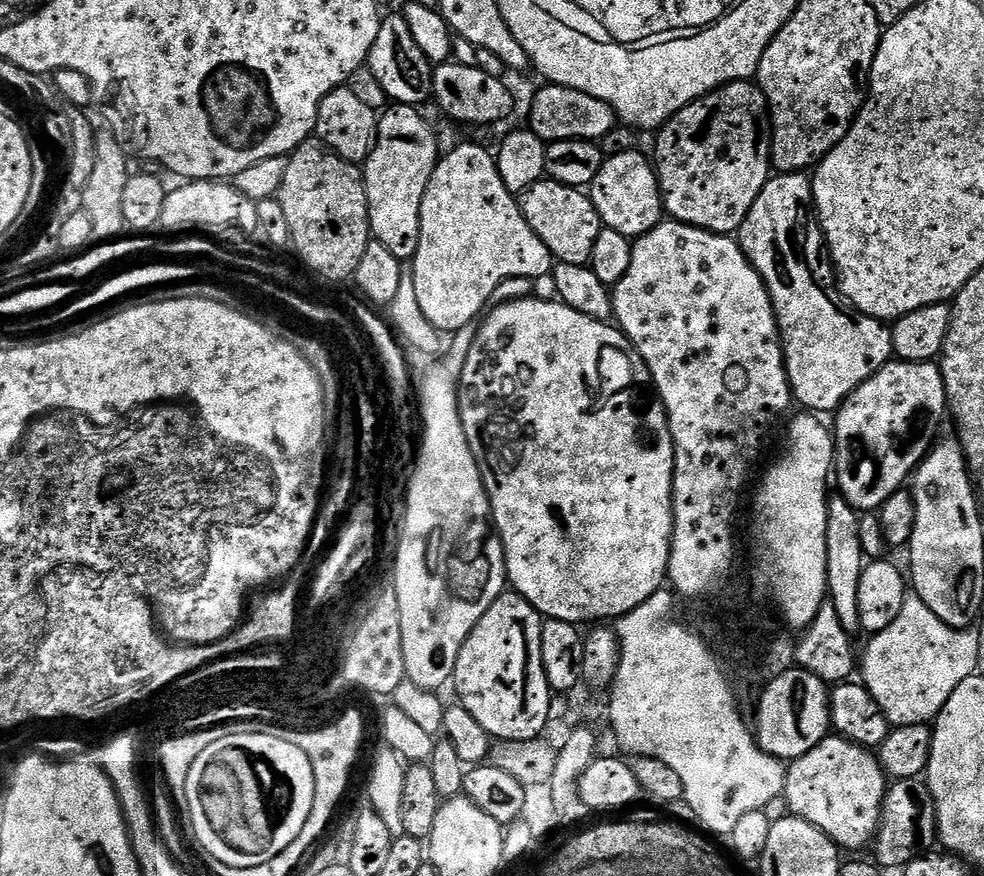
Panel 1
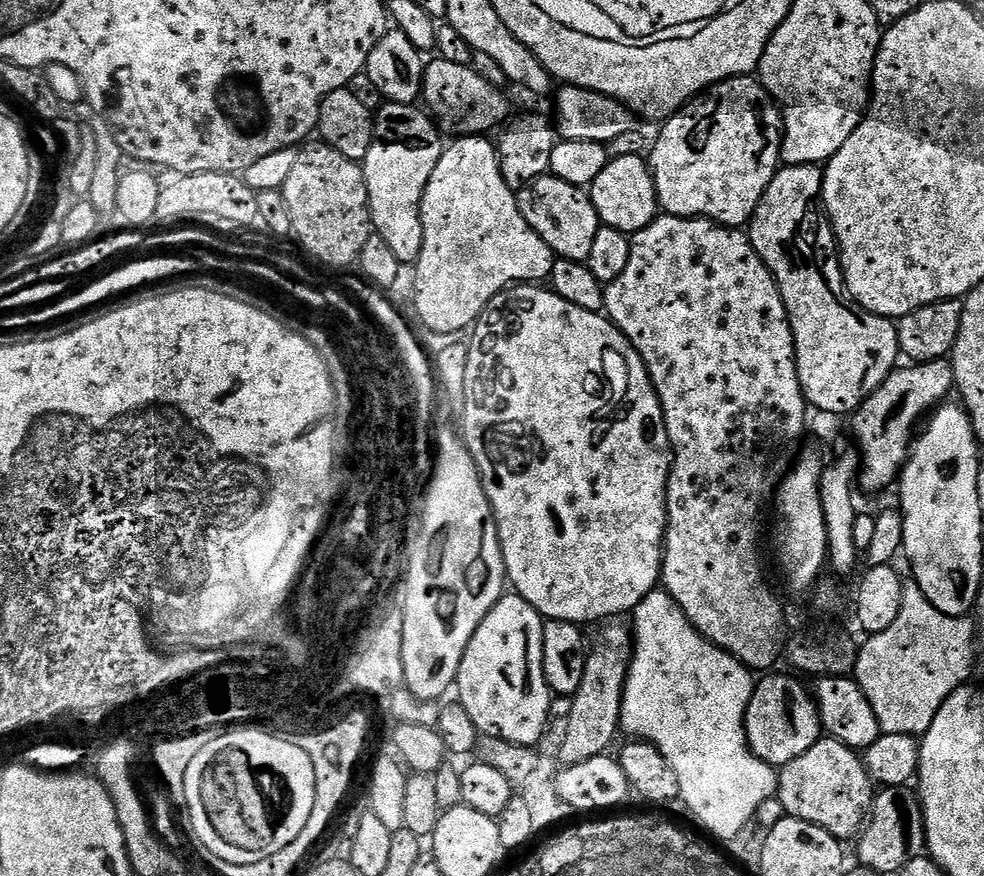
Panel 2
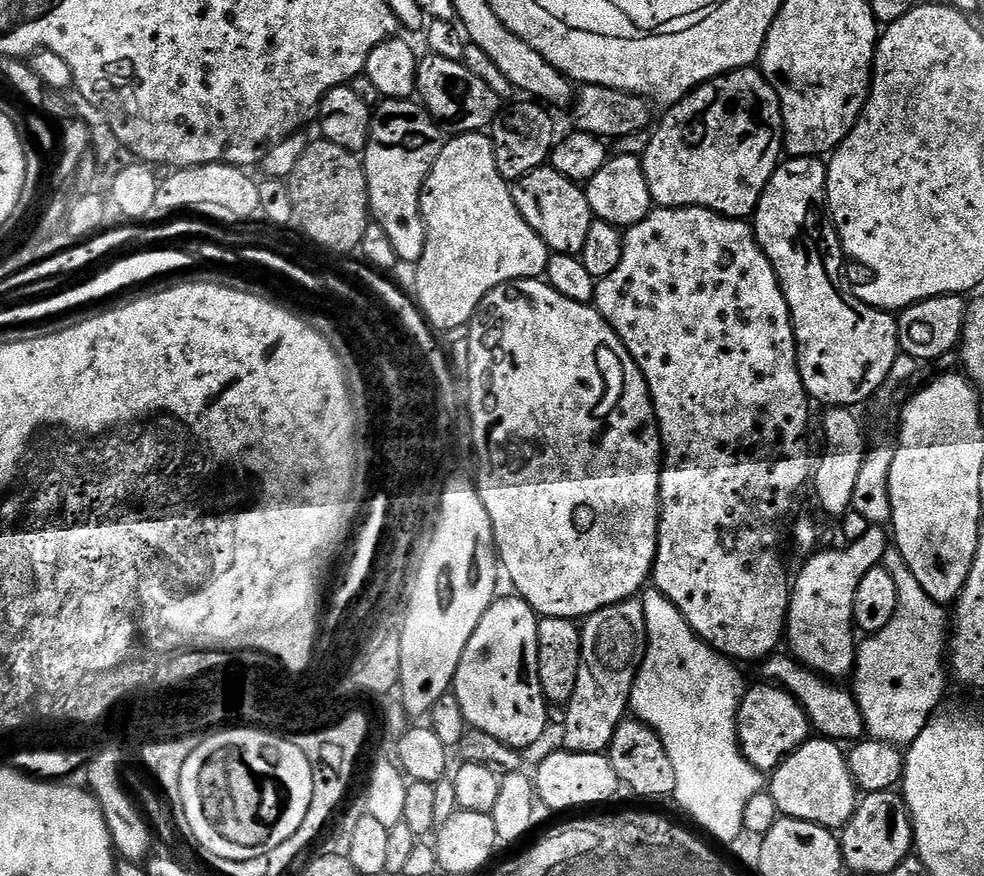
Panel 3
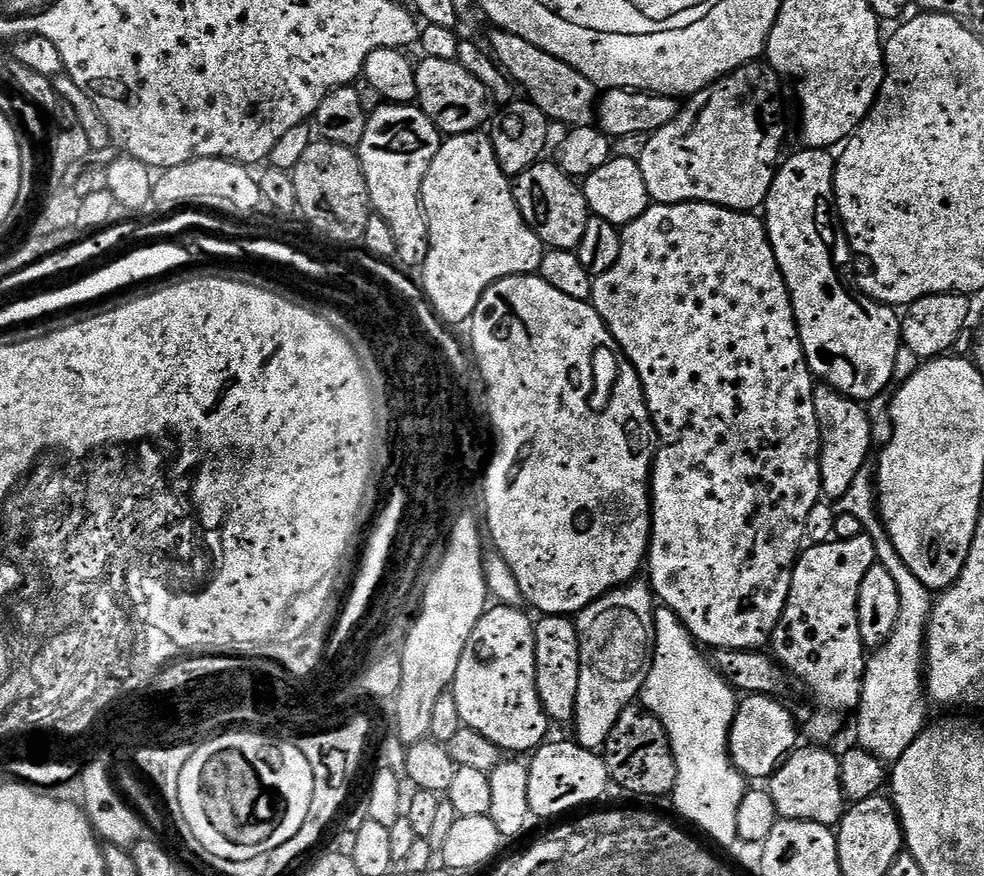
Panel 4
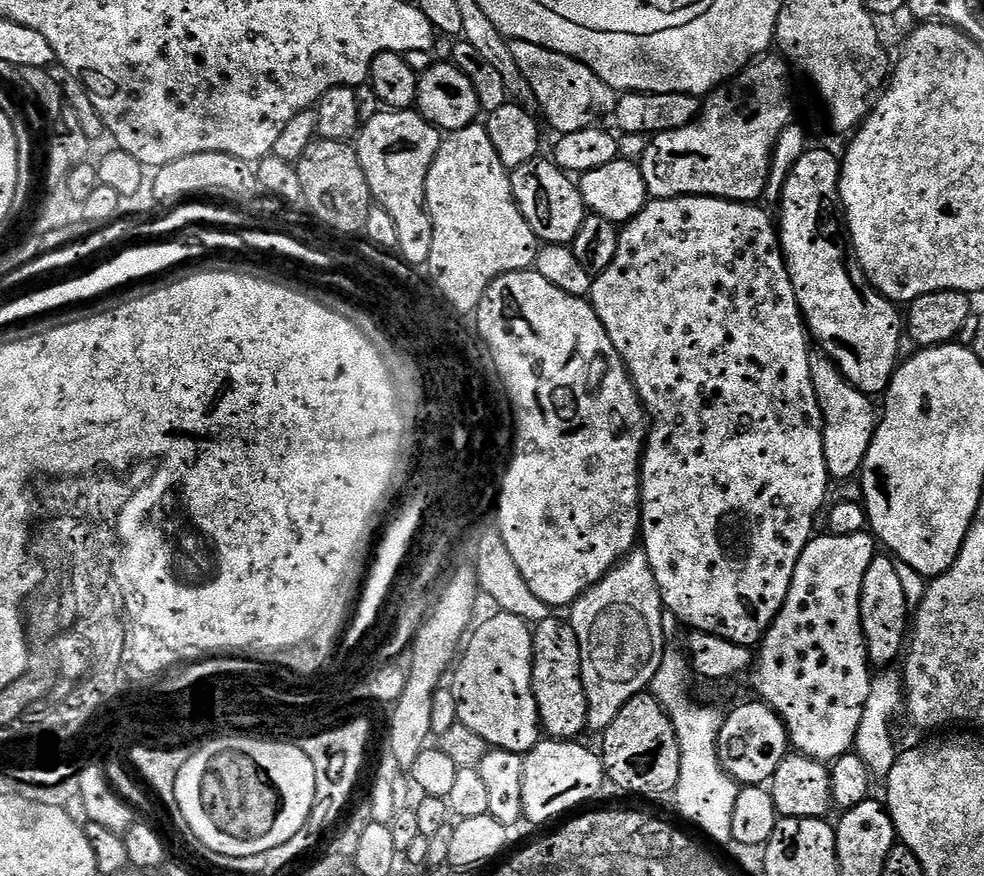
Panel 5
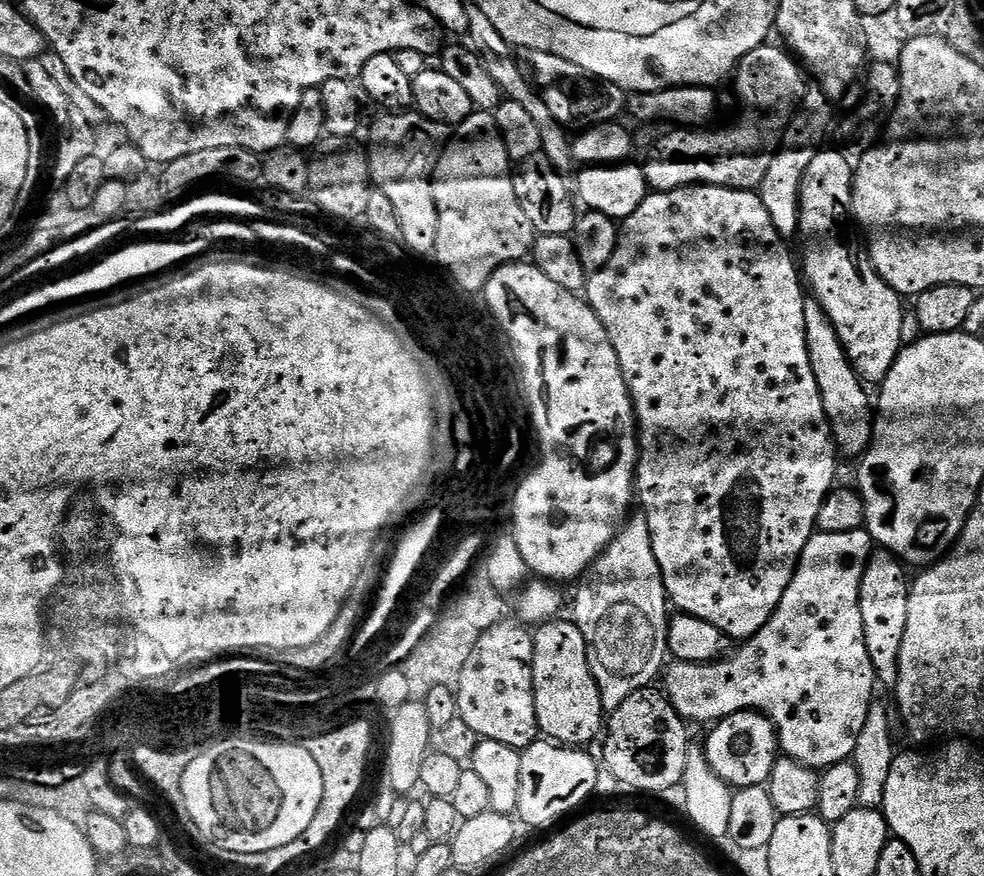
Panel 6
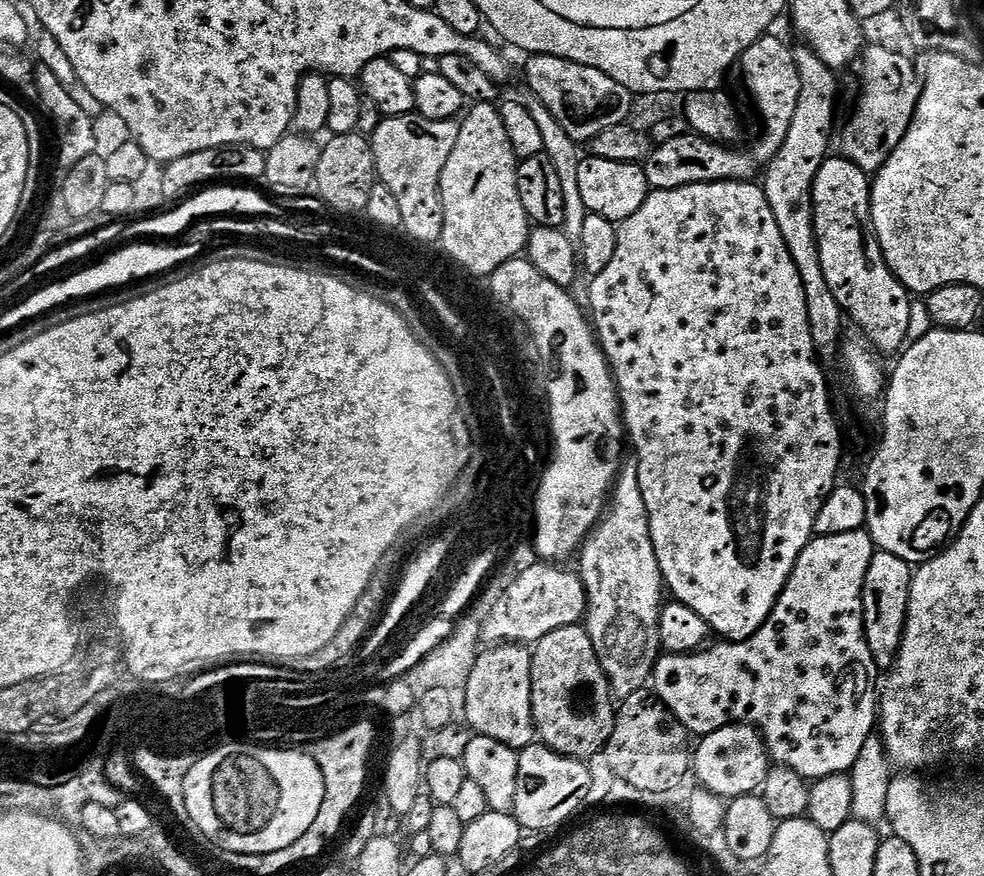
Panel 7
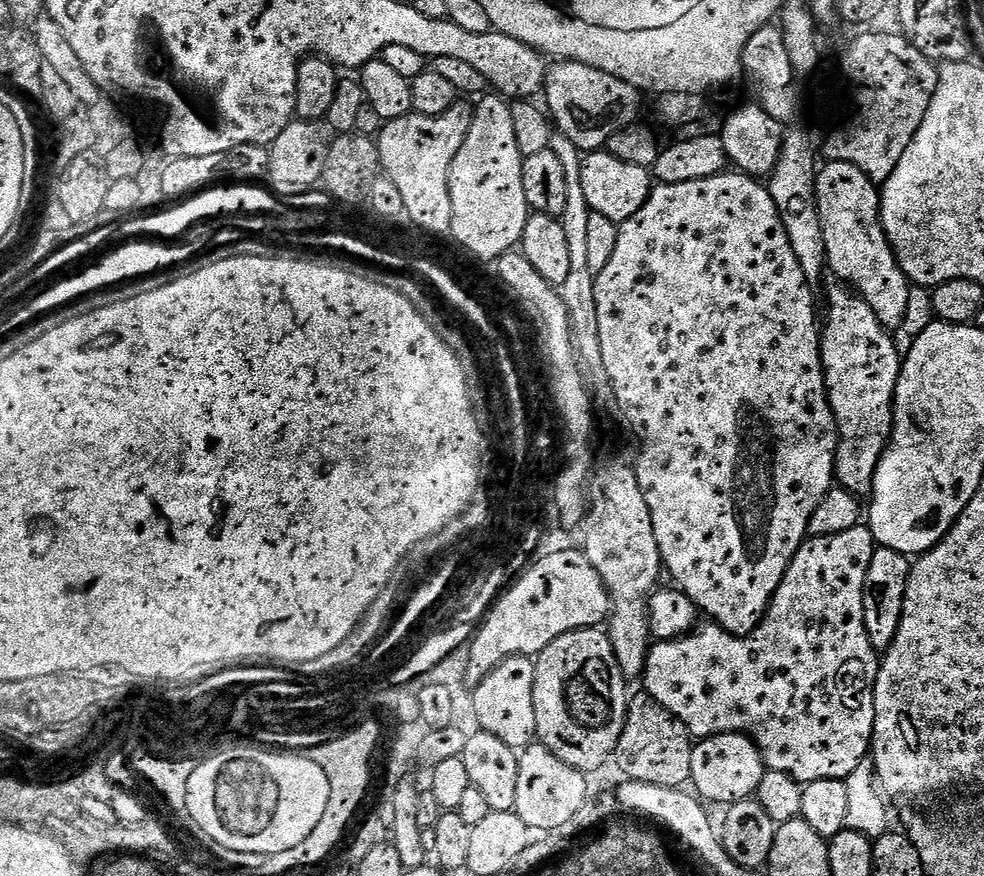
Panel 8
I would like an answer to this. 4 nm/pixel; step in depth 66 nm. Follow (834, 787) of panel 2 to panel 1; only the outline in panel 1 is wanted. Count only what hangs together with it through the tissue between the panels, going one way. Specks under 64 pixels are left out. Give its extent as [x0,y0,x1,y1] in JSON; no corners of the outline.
[784,734,890,850]

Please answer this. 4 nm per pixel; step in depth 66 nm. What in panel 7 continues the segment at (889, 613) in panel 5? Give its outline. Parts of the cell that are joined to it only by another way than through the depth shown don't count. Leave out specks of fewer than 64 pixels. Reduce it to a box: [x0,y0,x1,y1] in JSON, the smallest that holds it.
[864,550,913,669]

